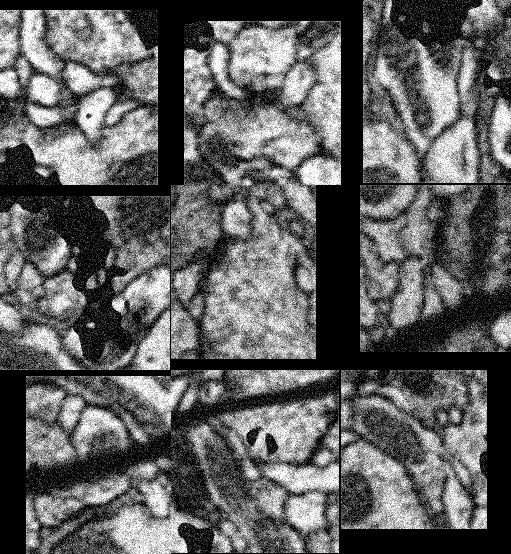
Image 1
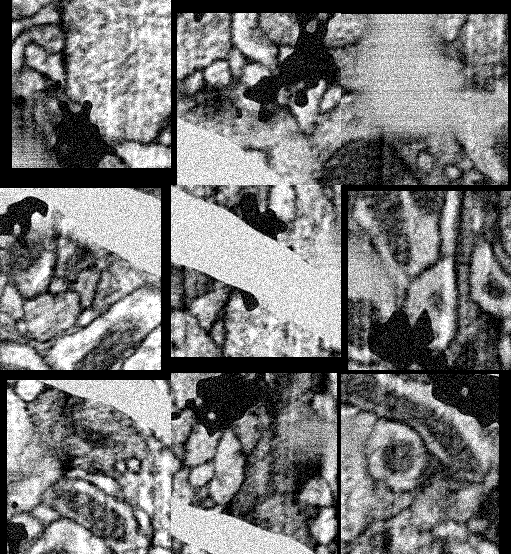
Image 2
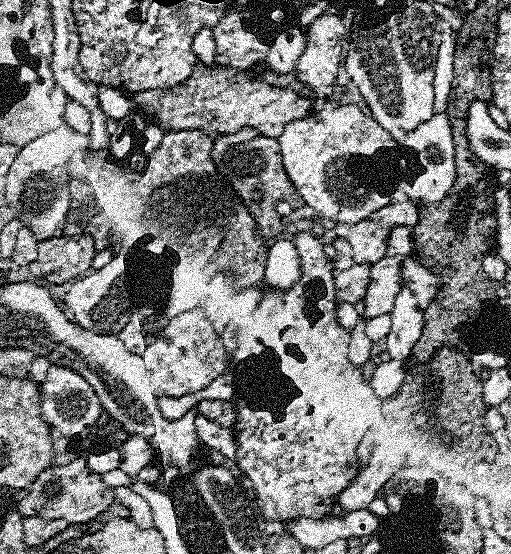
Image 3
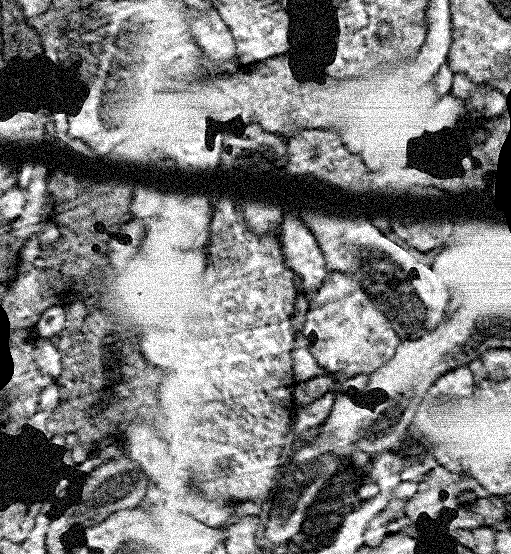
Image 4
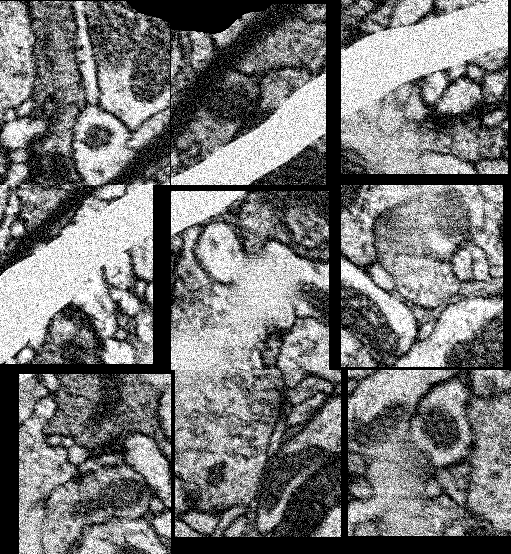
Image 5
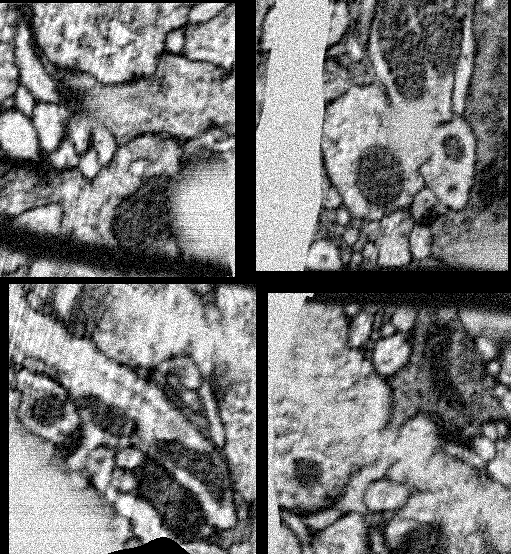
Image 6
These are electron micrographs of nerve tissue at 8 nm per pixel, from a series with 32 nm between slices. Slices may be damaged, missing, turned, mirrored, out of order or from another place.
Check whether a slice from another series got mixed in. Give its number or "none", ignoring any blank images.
none

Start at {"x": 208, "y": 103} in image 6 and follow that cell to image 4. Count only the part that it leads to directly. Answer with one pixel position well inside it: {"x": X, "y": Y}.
{"x": 286, "y": 92}

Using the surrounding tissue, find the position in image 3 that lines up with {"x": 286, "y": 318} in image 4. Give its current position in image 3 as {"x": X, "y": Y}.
{"x": 243, "y": 346}

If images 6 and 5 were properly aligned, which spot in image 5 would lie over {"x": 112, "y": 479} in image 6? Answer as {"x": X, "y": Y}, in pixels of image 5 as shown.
{"x": 374, "y": 490}

